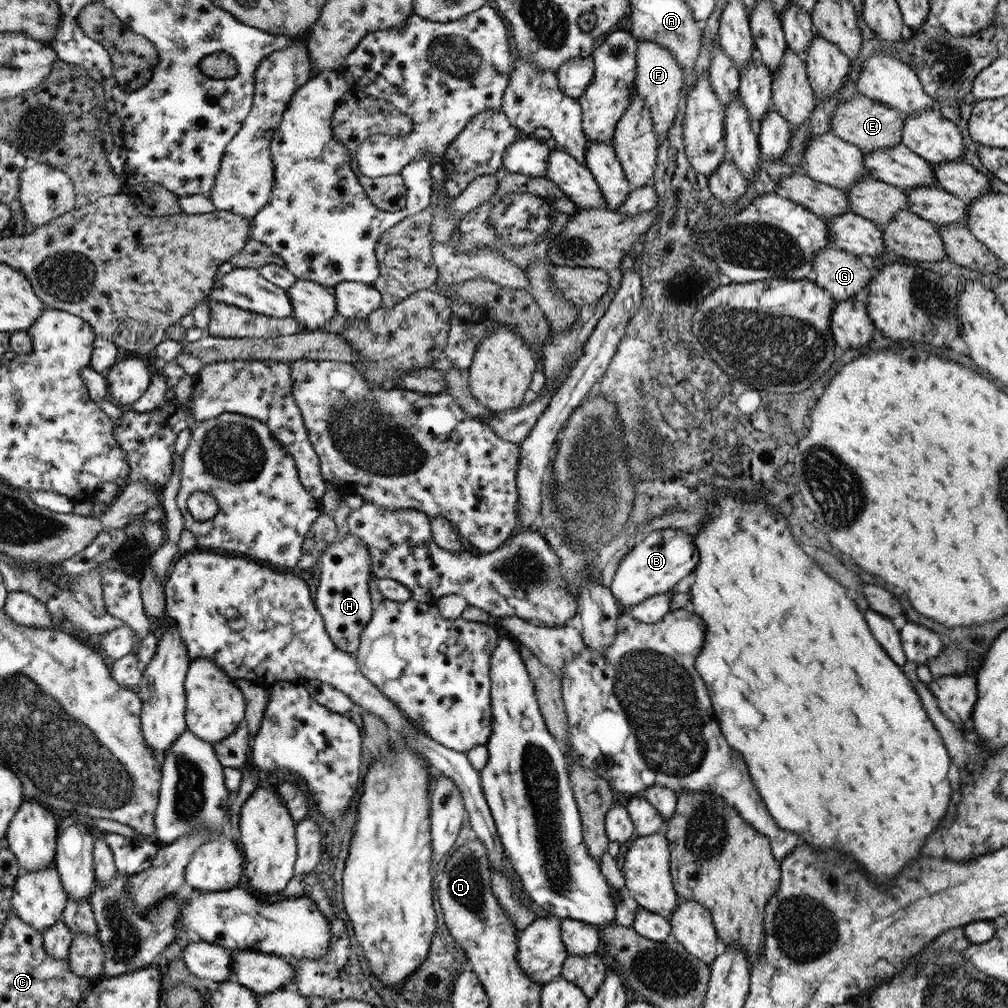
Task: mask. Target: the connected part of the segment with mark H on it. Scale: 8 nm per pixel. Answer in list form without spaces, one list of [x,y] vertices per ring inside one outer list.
[[[348,534],[339,537],[336,542],[330,543],[318,556],[320,564],[320,581],[316,588],[315,606],[323,616],[327,632],[335,644],[344,652],[355,654],[362,642],[363,631],[366,630],[374,614],[374,602],[370,595],[370,578],[372,578],[371,549],[357,536]]]

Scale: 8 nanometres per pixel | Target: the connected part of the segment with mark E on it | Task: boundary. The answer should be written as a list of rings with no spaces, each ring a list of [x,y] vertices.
[[[862,94],[853,95],[844,102],[834,103],[830,123],[834,135],[848,141],[848,144],[860,147],[863,153],[884,150],[902,142],[904,118],[900,116],[900,112]]]

